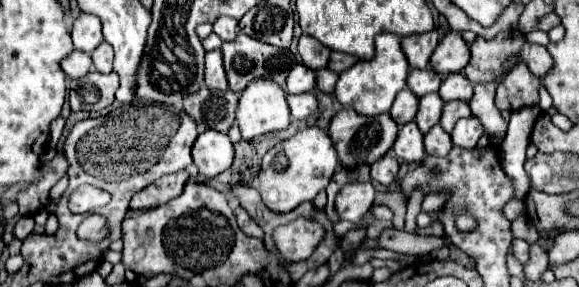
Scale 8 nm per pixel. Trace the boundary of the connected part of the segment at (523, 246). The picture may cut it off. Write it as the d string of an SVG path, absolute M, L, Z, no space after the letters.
M513 239L513 253L521 263L525 263L529 259L529 243L523 239Z

